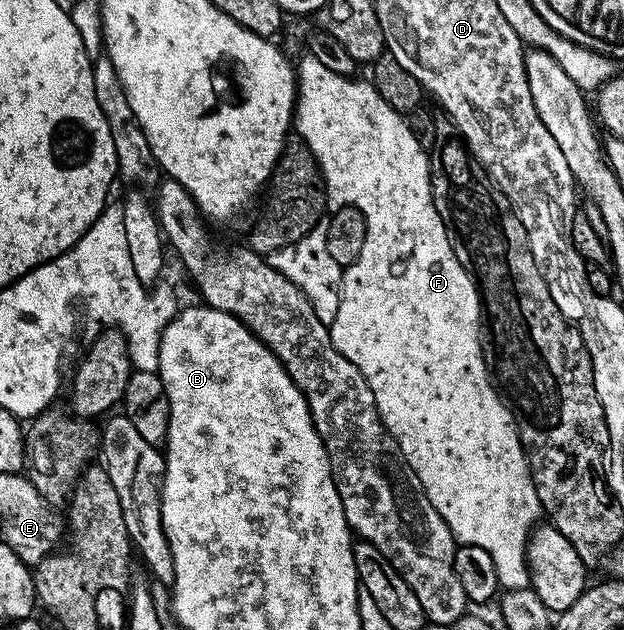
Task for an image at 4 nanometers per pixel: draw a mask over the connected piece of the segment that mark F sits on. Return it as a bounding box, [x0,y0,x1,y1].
[292,54,543,589]

